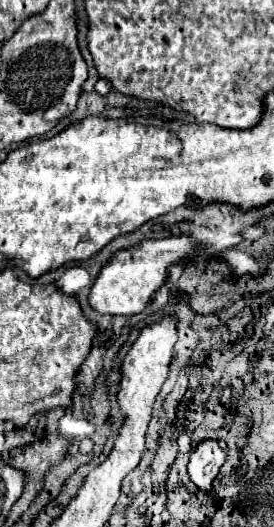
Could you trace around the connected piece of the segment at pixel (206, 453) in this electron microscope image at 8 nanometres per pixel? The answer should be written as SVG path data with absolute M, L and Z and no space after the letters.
M206 439L196 445L196 449L190 453L190 463L188 463L188 475L190 481L200 487L202 491L212 489L212 481L218 475L220 465L224 463L224 447L220 441Z

